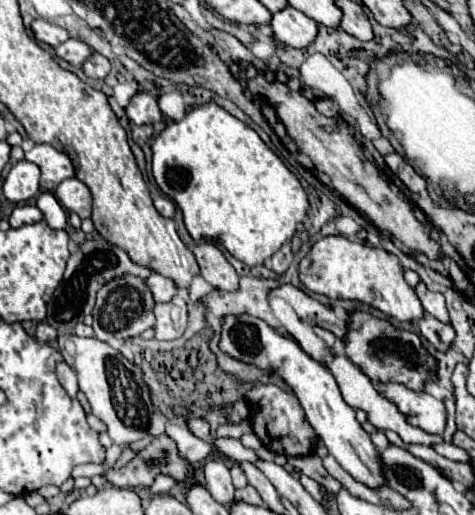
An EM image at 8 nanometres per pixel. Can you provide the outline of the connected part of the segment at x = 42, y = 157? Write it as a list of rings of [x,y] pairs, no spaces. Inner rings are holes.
[[[37,144],[33,150],[25,152],[25,158],[41,168],[41,188],[47,192],[53,192],[65,178],[75,176],[71,158],[49,144]]]

